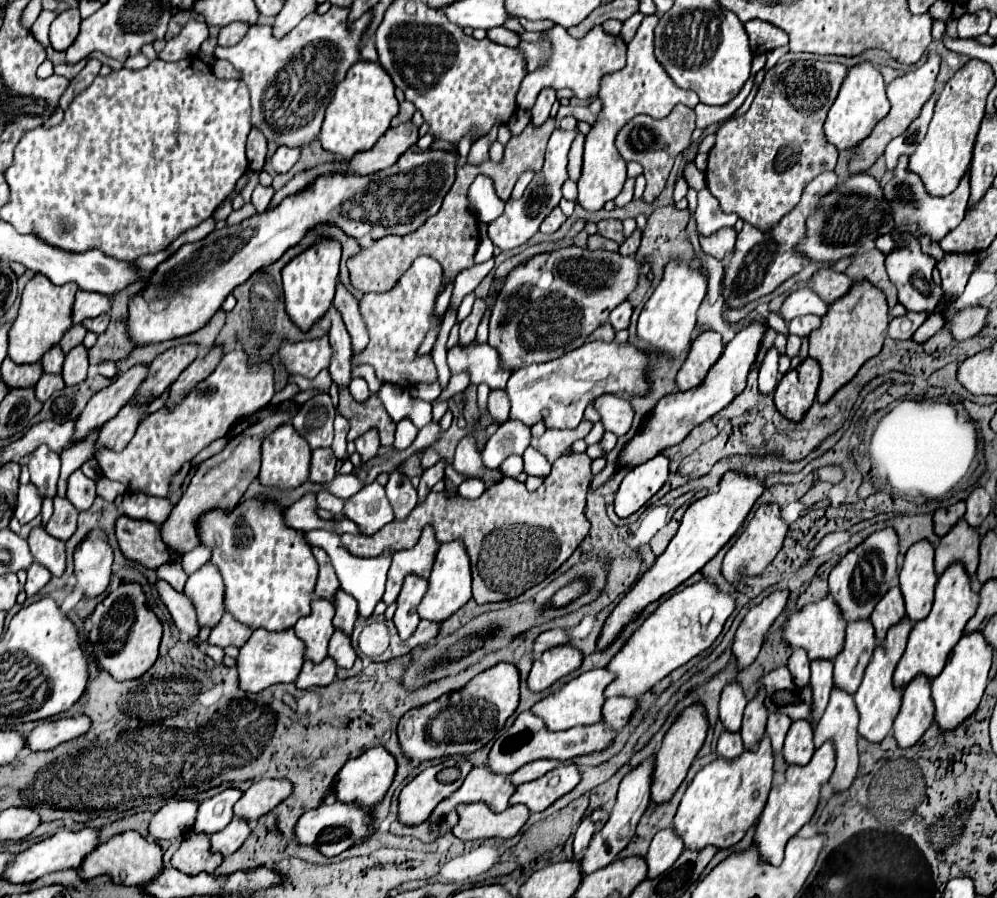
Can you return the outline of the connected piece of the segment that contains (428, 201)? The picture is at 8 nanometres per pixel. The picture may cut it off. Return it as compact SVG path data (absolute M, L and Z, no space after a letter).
M406 151L392 167L366 177L340 175L340 173L320 175L310 187L286 197L278 207L260 215L252 215L250 219L244 219L240 225L214 229L204 239L182 245L176 253L172 253L166 261L162 261L150 275L148 279L150 283L140 293L132 295L132 301L128 303L128 335L132 337L132 341L136 341L136 345L150 345L194 333L212 319L212 315L222 307L224 299L232 293L236 285L244 283L254 271L278 261L288 247L296 245L304 237L304 233L318 223L336 223L356 239L364 235L382 239L386 235L408 235L416 231L420 225L426 223L428 217L438 213L444 195L454 183L454 171L456 171L456 157L452 153Z

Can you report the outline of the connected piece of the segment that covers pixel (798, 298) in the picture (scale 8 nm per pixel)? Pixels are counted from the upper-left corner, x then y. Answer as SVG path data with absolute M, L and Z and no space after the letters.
M806 287L806 289L798 289L786 297L786 301L780 307L780 315L788 323L790 319L808 315L808 313L822 317L826 313L826 309L828 309L828 303L824 303L812 289Z

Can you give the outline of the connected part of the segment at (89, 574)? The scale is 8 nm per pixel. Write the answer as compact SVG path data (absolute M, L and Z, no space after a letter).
M92 531L74 551L74 575L76 589L84 591L84 599L94 599L110 583L112 573L112 549L102 531Z

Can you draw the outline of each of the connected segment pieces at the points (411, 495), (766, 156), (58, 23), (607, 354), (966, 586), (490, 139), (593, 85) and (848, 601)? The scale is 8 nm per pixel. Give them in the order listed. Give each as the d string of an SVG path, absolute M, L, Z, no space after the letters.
M394 469L388 475L390 475L390 479L386 483L386 495L394 509L394 521L402 521L416 507L418 493L412 487L410 477L402 469Z
M784 61L766 71L750 109L742 117L728 119L716 131L716 143L708 155L706 185L726 213L736 213L740 219L758 229L772 229L772 225L776 225L784 213L790 213L794 205L800 203L800 193L808 181L816 179L820 173L834 171L838 151L828 145L822 127L826 113L838 95L842 79L846 77L846 71L848 67L842 63L824 61Z
M66 9L56 15L56 19L50 25L50 43L56 51L66 51L70 43L76 39L80 29L80 11L78 9Z
M592 341L584 343L580 349L566 353L544 365L528 365L524 369L512 371L506 395L510 399L510 419L534 425L538 421L546 427L574 429L582 421L582 413L598 395L602 393L646 393L644 379L646 355L628 343L604 343Z
M960 561L952 563L938 579L936 597L934 597L930 615L922 621L916 621L916 625L912 627L912 633L908 637L908 647L896 665L894 683L904 687L918 673L924 673L930 679L934 679L940 673L940 669L944 669L946 659L948 659L950 651L954 649L954 645L958 643L958 639L962 637L968 619L976 613L976 605L980 605L980 593L972 589L972 579L970 579L968 571L964 569L964 565Z
M501 123L498 125L494 125L494 129L486 135L486 137L482 137L482 139L478 139L478 143L474 143L472 147L470 147L470 153L468 153L468 157L466 157L466 163L472 163L472 165L480 165L480 163L484 163L486 159L490 159L490 155L488 155L488 147L494 143L497 139L498 128Z
M554 25L554 27L546 29L546 31L540 31L540 33L528 33L528 31L522 31L520 33L521 40L526 41L528 39L530 43L532 41L546 39L546 37L550 41L550 55L548 55L546 63L540 65L540 69L536 69L528 77L524 77L524 81L520 85L520 93L516 97L520 109L532 109L532 105L536 101L536 95L544 87L552 87L552 89L568 87L568 89L574 91L574 95L578 99L596 97L602 75L614 73L614 71L618 71L618 69L622 69L626 65L626 43L624 43L624 39L622 37L614 37L614 35L608 35L602 29L602 25L592 27L582 39L572 37L560 25Z
M892 527L870 533L856 549L852 549L830 573L830 595L840 605L846 621L866 619L874 611L876 603L890 589L892 579L898 575L898 533Z

